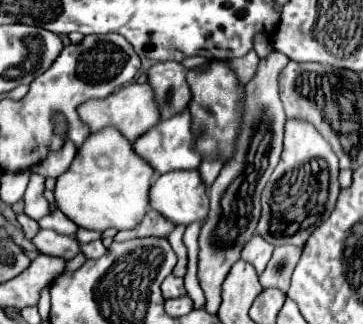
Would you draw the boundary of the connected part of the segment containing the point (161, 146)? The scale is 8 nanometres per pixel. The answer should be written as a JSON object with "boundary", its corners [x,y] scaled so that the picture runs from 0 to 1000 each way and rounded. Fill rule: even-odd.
{"boundary":[[[518,336],[501,343],[501,355],[485,355],[474,367],[457,367],[452,380],[424,386],[408,410],[397,410],[386,429],[364,441],[375,478],[386,478],[430,534],[463,534],[485,522],[545,522],[551,478],[529,466],[529,441],[540,423],[529,417],[529,361],[518,355]]]}

